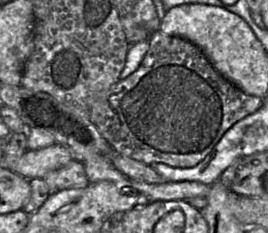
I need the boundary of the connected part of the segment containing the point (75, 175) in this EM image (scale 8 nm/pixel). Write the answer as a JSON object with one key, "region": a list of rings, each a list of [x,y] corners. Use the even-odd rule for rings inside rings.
{"region":[[[72,160],[63,167],[48,172],[44,177],[49,194],[87,187],[90,182],[82,162]]]}

